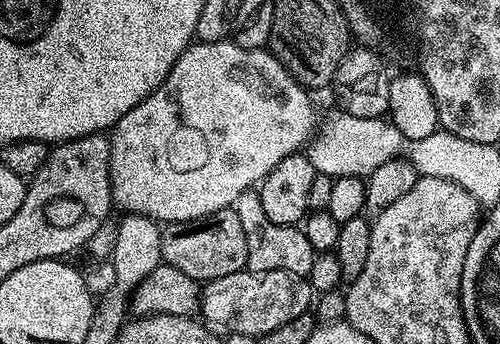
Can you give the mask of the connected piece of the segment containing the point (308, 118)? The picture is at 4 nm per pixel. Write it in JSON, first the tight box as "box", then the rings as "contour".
{"box":[109,38,317,224],"contour":[[[226,38],[215,42],[194,42],[185,49],[184,54],[177,59],[175,66],[167,74],[167,78],[151,93],[139,106],[127,110],[123,118],[114,124],[109,136],[109,181],[113,187],[113,203],[118,209],[122,208],[125,214],[151,216],[158,222],[165,224],[178,224],[188,220],[198,220],[204,216],[215,214],[224,208],[234,207],[239,194],[250,191],[254,186],[260,185],[267,173],[283,158],[294,155],[298,150],[304,149],[310,143],[317,124],[317,112],[313,109],[313,100],[310,93],[297,79],[274,58],[273,53],[265,48],[244,48],[234,44],[232,39]]]}

